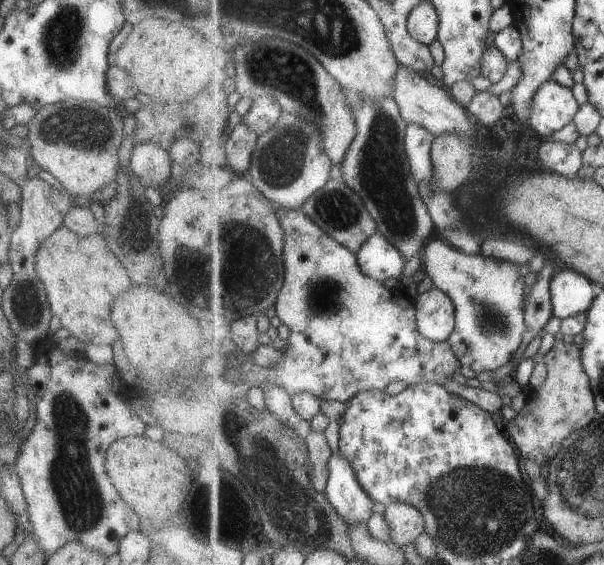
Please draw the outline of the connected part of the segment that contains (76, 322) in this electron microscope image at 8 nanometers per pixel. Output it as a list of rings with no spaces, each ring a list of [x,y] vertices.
[[[64,225],[46,236],[36,250],[36,274],[44,284],[52,316],[58,318],[61,328],[66,329],[70,336],[84,344],[111,347],[112,340],[116,338],[116,330],[110,322],[110,306],[112,306],[110,302],[114,296],[128,290],[130,286],[128,276],[118,266],[118,262],[99,232],[86,237],[78,237],[74,232],[67,230]]]

